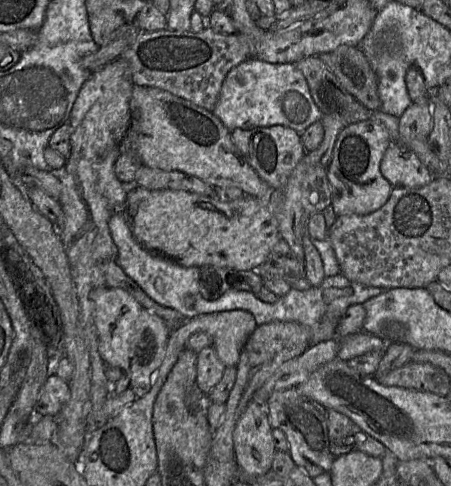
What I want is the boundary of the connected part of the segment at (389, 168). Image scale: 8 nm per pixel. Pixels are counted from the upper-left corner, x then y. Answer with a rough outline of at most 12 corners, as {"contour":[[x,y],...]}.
{"contour":[[389,145],[380,171],[393,187],[418,188],[434,178],[420,158]]}

